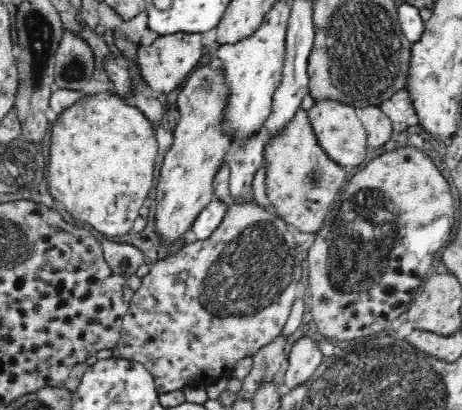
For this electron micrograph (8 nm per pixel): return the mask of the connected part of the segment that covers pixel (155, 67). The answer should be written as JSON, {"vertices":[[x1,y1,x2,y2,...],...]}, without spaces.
{"vertices":[[180,31,174,35,159,36,150,45,140,46,136,57,142,78,157,93,164,93,172,97,182,85,185,77,194,71,202,57,201,38,202,35,198,33,188,34]]}

